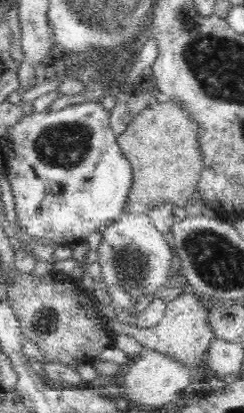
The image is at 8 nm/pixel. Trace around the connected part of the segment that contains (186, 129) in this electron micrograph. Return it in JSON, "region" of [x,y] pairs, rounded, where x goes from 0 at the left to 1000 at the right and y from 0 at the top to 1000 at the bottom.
{"region":[[[652,240],[570,274],[512,322],[484,327],[480,349],[496,373],[529,387],[545,426],[512,518],[602,518],[652,492],[758,501],[766,487],[803,479],[832,385],[816,363],[811,312],[811,298],[770,281],[738,249]]]}

